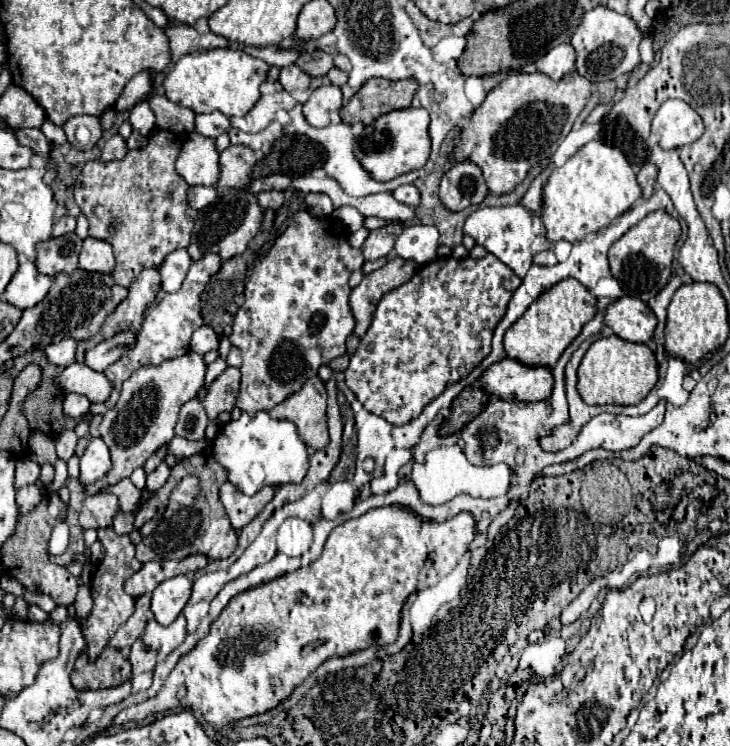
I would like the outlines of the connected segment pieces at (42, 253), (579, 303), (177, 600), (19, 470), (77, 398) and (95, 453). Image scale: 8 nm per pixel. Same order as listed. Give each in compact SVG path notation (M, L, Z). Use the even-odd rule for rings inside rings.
M74 232L40 242L36 266L42 274L48 274L52 278L60 272L72 274L78 268L80 248L82 248L82 238L78 238Z
M566 278L546 290L526 312L518 318L504 336L504 348L510 358L528 366L550 366L562 356L570 342L580 334L580 328L592 320L596 312L596 296L578 280Z
M174 576L158 584L152 594L152 612L158 624L170 626L184 610L192 594L192 582L186 576Z
M18 460L16 462L16 480L14 486L16 490L22 488L24 484L34 484L40 476L40 466L32 460Z
M66 394L64 396L64 414L70 418L80 418L90 408L90 400L82 394Z
M92 438L88 442L88 448L84 450L84 454L80 456L80 476L78 476L78 480L84 486L88 486L88 484L100 480L102 476L106 476L110 468L112 468L112 462L110 462L108 446L104 444L102 438Z

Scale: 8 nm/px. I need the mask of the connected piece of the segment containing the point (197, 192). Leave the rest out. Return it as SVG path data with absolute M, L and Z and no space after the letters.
M190 186L190 190L188 190L188 202L196 210L206 208L214 200L216 200L216 188L214 186Z

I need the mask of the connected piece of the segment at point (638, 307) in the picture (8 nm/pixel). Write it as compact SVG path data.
M624 296L608 306L604 322L622 340L646 344L654 336L654 328L658 324L658 318L648 308L648 304L644 304L642 300L636 300L632 296Z

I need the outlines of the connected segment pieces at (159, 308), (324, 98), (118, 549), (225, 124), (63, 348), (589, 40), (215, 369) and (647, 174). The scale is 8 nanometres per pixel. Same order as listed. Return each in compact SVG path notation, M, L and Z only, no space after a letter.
M208 254L208 256L202 256L200 260L196 260L192 266L190 266L190 272L182 284L182 288L178 292L166 292L160 302L152 304L146 312L146 318L144 318L144 324L142 324L142 330L138 334L138 342L132 350L128 350L120 360L116 360L114 364L110 364L104 374L108 376L108 380L112 382L114 390L110 394L110 398L106 400L106 406L108 408L114 408L114 404L118 402L118 396L120 396L120 388L122 388L122 382L128 380L128 376L138 370L140 366L156 366L156 364L162 364L164 360L172 360L176 356L184 356L188 350L190 350L190 336L196 328L202 326L202 314L200 314L200 294L204 292L204 286L208 284L210 276L218 272L222 264L222 258L216 256L216 254Z
M334 84L316 88L304 104L304 116L312 126L328 126L330 112L342 108L342 90Z
M104 528L104 530L98 530L98 540L104 546L106 554L92 572L90 590L92 590L94 608L88 618L80 620L80 624L84 628L84 638L86 638L86 652L92 662L100 656L100 652L104 650L108 640L116 634L116 630L132 616L136 600L130 594L126 594L124 582L126 582L126 578L130 578L134 572L138 572L142 568L142 564L134 556L134 544L130 542L130 538L126 534L120 536L112 528Z
M210 112L210 114L196 114L198 120L198 132L208 138L216 138L222 132L228 132L230 120L222 112Z
M64 338L58 344L50 344L44 348L46 356L50 358L52 364L56 366L68 366L74 362L74 354L76 354L76 340L74 338Z
M596 6L584 14L572 36L572 46L576 50L576 70L592 82L614 80L624 72L632 72L640 64L640 40L642 32L628 14L618 14L608 6Z
M218 358L216 362L212 362L210 366L208 366L208 372L206 372L206 378L204 378L204 388L200 388L200 400L204 400L204 392L208 392L208 384L212 384L212 380L220 374L220 372L224 372L224 368L226 368L226 362L222 360L222 358Z
M646 162L640 172L638 172L638 184L642 186L642 192L644 192L644 198L652 196L652 190L654 190L654 184L656 184L656 176L658 176L658 168L650 162Z

